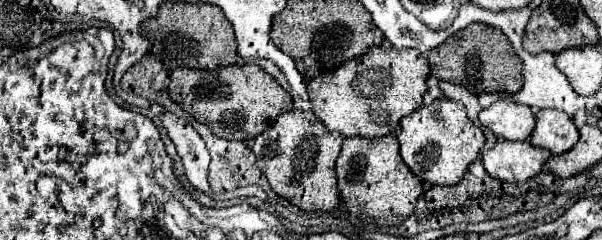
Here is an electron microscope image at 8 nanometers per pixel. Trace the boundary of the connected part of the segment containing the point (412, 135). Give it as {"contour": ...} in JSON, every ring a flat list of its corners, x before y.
{"contour":[[436,99,400,119,398,141,400,155,416,177,430,185,454,185,462,179,468,165,478,157,484,145,484,133,466,117,462,103,452,99]]}

